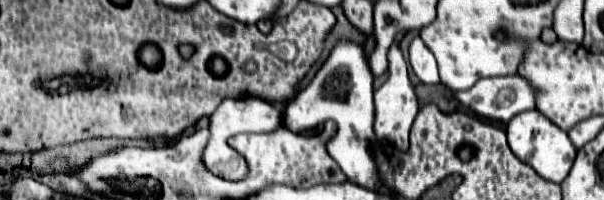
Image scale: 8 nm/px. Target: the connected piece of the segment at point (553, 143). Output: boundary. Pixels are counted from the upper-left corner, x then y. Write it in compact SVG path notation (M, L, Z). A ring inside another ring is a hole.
M536 110L520 112L518 116L514 116L508 122L506 134L508 134L508 144L510 144L512 152L522 162L528 162L528 166L532 166L544 180L560 184L568 176L568 172L572 168L572 160L576 158L576 148L568 140L568 134L564 130L556 128L556 124L552 124L544 114L540 114Z

